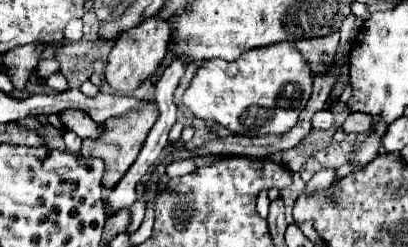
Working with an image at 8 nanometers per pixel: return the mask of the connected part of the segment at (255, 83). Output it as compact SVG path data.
M293 42L269 44L241 54L239 60L205 60L191 86L183 94L183 104L197 116L225 126L241 136L285 134L297 124L299 112L311 98L313 74Z

